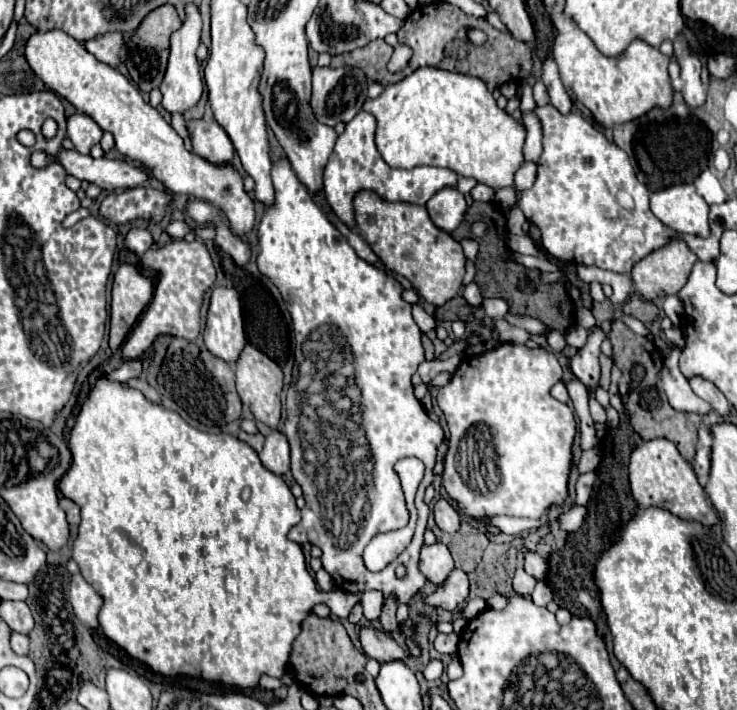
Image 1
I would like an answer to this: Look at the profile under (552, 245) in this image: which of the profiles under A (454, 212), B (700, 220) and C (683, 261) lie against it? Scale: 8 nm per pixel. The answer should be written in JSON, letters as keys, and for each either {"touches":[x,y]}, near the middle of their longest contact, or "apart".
{"A":"apart","B":{"touches":[657,217]},"C":{"touches":[649,253]}}

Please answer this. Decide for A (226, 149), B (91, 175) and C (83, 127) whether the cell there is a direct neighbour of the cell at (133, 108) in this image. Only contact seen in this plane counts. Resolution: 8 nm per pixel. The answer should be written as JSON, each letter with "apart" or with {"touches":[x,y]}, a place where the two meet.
{"A":{"touches":[209,160]},"B":{"touches":[146,171]},"C":{"touches":[91,118]}}

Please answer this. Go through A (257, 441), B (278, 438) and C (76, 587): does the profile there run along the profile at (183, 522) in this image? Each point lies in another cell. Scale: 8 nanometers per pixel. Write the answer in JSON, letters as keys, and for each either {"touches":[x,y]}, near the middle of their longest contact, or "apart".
{"A":{"touches":[247,443]},"B":{"touches":[267,468]},"C":{"touches":[95,592]}}

